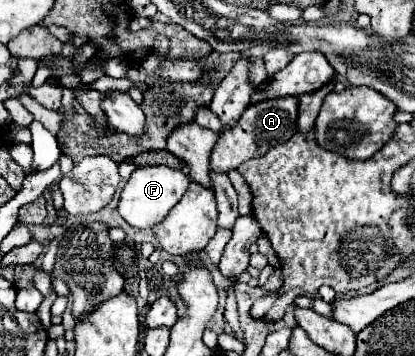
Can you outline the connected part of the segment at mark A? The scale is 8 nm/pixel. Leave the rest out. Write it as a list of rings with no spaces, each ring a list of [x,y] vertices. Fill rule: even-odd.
[[[280,97],[270,101],[260,101],[258,105],[248,105],[232,127],[226,127],[212,153],[210,153],[210,169],[214,173],[228,173],[232,169],[238,169],[244,161],[252,157],[266,155],[272,147],[286,143],[286,137],[290,139],[296,133],[296,117],[298,117],[298,101],[296,97]]]

